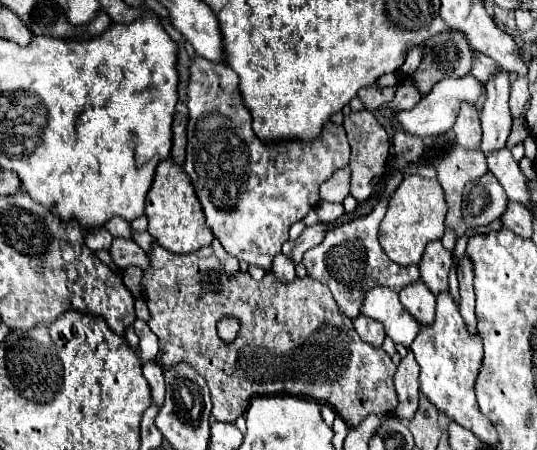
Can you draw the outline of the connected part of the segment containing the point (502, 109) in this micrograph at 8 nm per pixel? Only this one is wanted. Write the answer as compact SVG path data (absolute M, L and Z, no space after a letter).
M498 70L486 82L486 102L480 112L482 152L492 152L506 146L512 128L508 96L510 96L510 76L506 70Z

